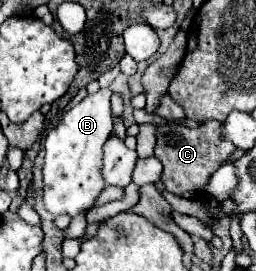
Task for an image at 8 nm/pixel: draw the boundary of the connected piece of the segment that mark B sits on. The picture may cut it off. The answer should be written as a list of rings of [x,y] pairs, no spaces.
[[[100,89],[94,95],[86,95],[76,107],[72,107],[60,123],[50,129],[46,143],[44,143],[44,187],[42,187],[42,201],[50,215],[68,215],[78,217],[80,213],[88,211],[98,195],[104,191],[104,177],[102,177],[102,157],[104,157],[104,143],[112,133],[112,111],[110,111],[110,89]]]

